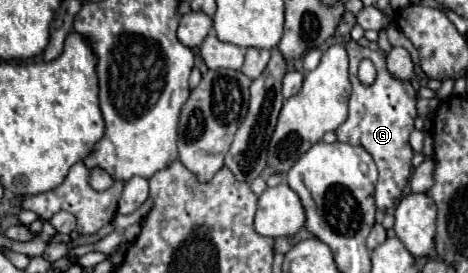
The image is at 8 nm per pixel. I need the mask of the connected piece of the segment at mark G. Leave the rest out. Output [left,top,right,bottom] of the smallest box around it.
[336,41,416,211]

